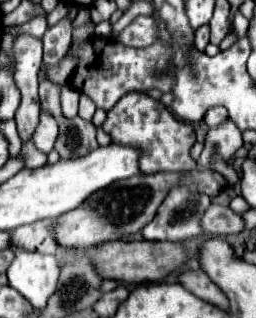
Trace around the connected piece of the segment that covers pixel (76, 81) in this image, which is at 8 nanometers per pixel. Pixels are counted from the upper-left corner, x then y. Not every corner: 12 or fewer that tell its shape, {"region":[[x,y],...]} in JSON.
{"region":[[89,36],[71,44],[71,88],[105,112],[127,90],[171,90],[151,70],[159,42],[131,48]]}

